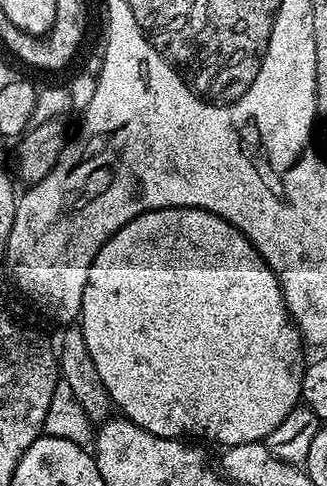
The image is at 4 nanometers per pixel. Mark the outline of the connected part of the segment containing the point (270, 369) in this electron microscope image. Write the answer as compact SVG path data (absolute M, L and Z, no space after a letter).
M158 208L135 217L130 224L124 224L103 245L93 265L89 267L87 286L81 299L79 327L87 342L91 362L95 370L99 370L99 378L103 378L103 386L109 392L110 401L116 407L117 404L121 407L120 415L124 419L135 422L156 436L202 436L205 440L214 440L220 446L264 441L271 430L275 430L275 426L279 426L279 422L283 422L283 418L287 418L287 414L298 407L301 400L301 379L307 363L306 349L303 347L301 332L285 305L277 276L255 250L253 243L235 225L202 208Z

